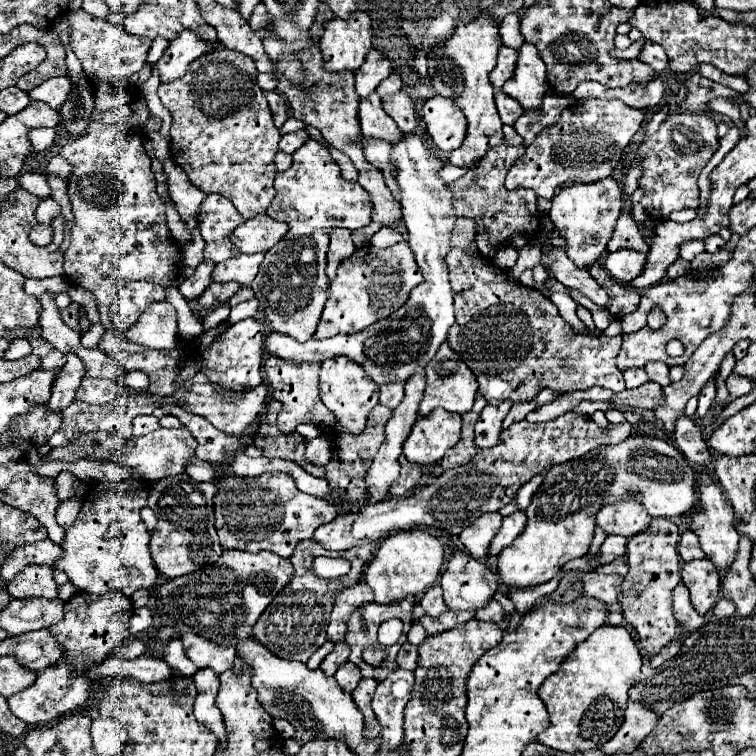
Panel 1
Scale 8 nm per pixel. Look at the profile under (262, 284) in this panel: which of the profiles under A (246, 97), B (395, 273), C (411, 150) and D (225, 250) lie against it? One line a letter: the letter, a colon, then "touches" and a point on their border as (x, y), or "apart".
A: touches (274, 190)
B: touches (322, 309)
C: touches (290, 336)
D: apart

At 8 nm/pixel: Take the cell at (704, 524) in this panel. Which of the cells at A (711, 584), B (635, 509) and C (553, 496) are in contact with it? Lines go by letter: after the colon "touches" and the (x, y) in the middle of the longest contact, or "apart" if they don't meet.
A: touches (713, 563)
B: apart
C: touches (696, 489)

